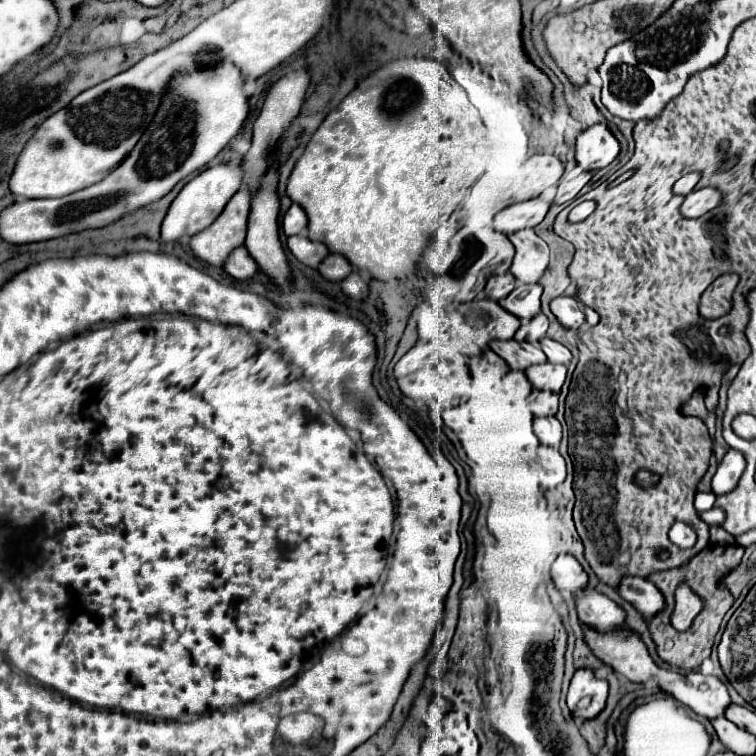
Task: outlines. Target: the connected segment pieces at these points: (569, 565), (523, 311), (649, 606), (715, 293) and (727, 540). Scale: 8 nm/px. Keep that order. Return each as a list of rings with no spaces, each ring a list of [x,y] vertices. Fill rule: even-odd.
[[[562,554],[556,558],[556,562],[550,568],[550,574],[554,578],[554,584],[558,590],[564,590],[572,596],[580,594],[584,588],[588,588],[588,574],[584,572],[584,568],[578,564],[578,560],[574,556]]]
[[[524,284],[512,290],[504,300],[500,300],[500,306],[520,320],[530,320],[540,314],[540,294],[540,284]]]
[[[624,576],[618,584],[618,592],[624,600],[634,604],[646,620],[664,608],[664,598],[660,590],[656,590],[656,586],[646,578]]]
[[[736,273],[722,274],[708,286],[708,290],[702,294],[700,300],[700,316],[706,320],[714,320],[724,316],[730,310],[730,298],[739,282],[739,276]]]
[[[710,526],[710,530],[712,530],[712,544],[718,544],[718,546],[736,544],[734,536],[730,536],[726,530],[722,530],[722,526]]]

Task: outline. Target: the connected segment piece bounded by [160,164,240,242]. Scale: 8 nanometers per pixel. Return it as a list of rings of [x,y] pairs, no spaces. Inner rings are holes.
[[[218,164],[218,166],[204,170],[202,174],[192,178],[170,204],[170,210],[162,222],[160,240],[176,242],[182,236],[194,236],[194,234],[206,230],[220,216],[226,202],[238,192],[238,188],[240,188],[240,166]]]

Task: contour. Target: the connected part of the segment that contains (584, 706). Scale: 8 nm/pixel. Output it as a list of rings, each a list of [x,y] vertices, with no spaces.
[[[592,668],[574,672],[568,690],[568,708],[578,718],[592,718],[600,714],[608,696],[608,682],[594,676]]]

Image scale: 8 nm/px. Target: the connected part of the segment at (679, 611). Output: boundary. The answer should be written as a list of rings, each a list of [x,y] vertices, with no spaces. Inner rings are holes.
[[[681,583],[675,590],[675,607],[671,615],[671,624],[676,630],[688,630],[694,618],[702,612],[704,602],[702,598],[685,583]]]

